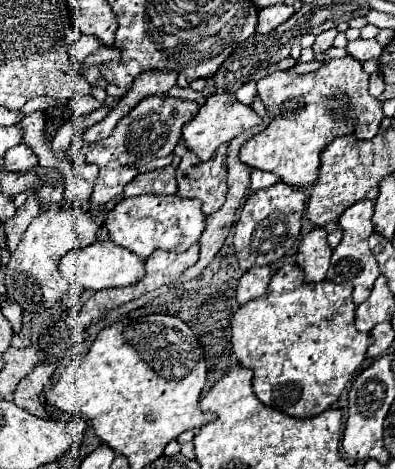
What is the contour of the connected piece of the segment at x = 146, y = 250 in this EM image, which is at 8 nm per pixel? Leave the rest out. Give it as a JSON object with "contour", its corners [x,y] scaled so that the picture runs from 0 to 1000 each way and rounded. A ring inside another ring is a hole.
{"contour":[[[357,414],[306,426],[266,469],[276,503],[291,520],[332,533],[357,554],[372,554],[392,533],[468,537],[484,520],[504,516],[519,486],[519,456],[509,452],[509,426],[473,426],[453,418],[392,418]]]}

